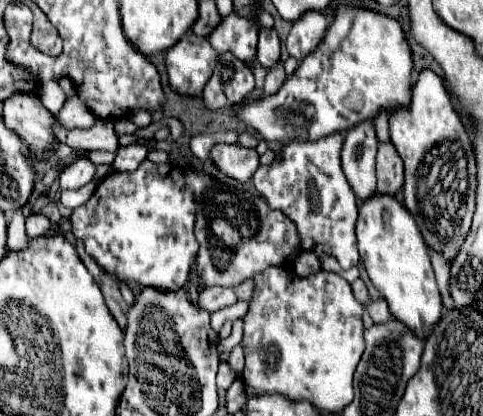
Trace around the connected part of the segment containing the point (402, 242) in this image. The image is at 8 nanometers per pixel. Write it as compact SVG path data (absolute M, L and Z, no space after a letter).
M375 193L361 203L355 233L367 275L375 289L387 299L391 315L425 339L443 315L443 301L429 261L429 249L415 225L415 219L395 197Z

